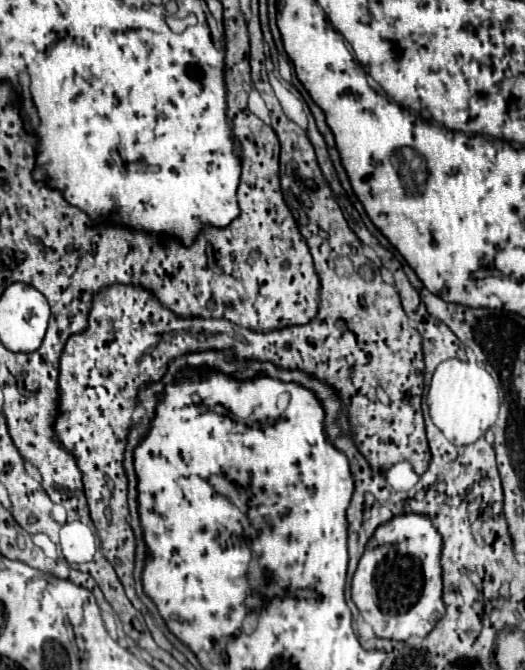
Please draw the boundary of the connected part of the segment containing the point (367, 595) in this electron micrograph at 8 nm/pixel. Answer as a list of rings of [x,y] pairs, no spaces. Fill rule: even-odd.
[[[402,514],[378,526],[352,578],[352,600],[378,638],[424,638],[444,616],[440,552],[442,538],[428,516]]]

